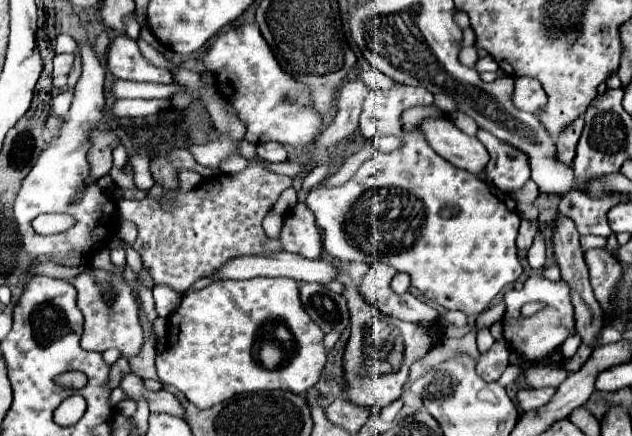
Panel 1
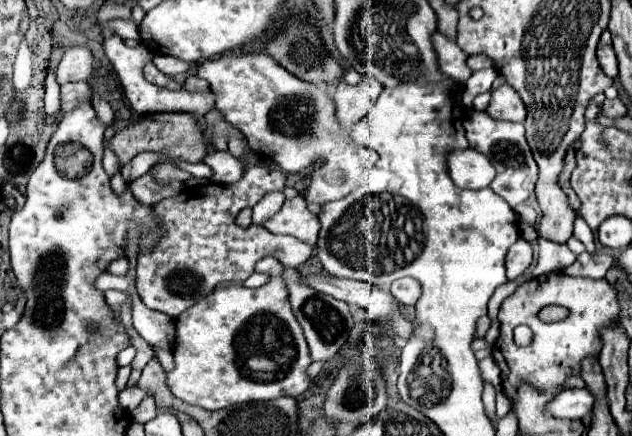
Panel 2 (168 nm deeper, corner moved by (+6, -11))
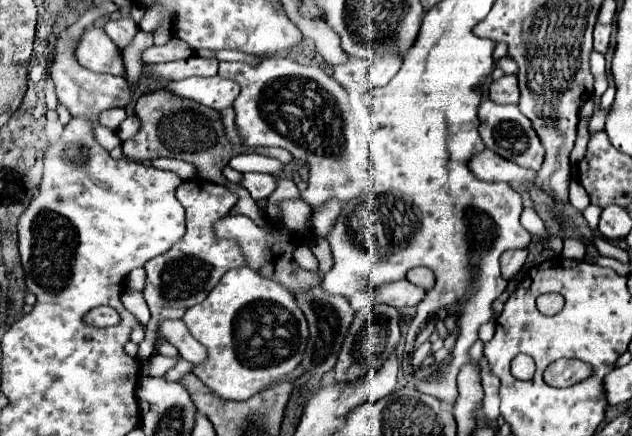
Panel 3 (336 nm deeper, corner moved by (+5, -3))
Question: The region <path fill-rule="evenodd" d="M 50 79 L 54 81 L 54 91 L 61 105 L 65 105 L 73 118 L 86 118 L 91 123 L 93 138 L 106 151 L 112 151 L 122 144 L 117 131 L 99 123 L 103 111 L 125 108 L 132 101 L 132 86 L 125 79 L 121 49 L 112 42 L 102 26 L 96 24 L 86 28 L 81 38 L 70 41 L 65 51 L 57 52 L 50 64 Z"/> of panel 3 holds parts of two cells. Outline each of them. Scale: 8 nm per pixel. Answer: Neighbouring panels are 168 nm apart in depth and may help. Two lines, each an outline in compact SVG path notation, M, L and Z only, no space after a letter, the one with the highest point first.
M98 24L86 28L81 34L75 54L83 67L95 73L117 76L124 76L126 73L121 49Z
M79 39L70 41L65 51L57 52L54 61L50 64L50 79L54 81L54 91L61 105L65 105L70 116L73 118L86 118L91 123L93 138L106 151L112 151L116 146L122 144L122 140L117 135L117 131L108 129L99 123L99 116L103 111L112 108L125 108L132 101L132 86L124 76L95 73L87 67L83 67L76 58L76 49Z

